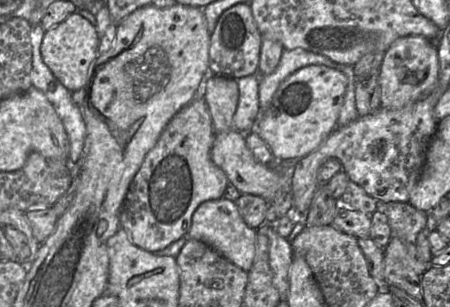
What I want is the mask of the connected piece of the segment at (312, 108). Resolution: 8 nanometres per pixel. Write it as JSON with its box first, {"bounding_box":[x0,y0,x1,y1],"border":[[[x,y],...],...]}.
{"bounding_box":[254,65,347,160],"border":[[[309,65],[286,78],[274,93],[270,105],[261,112],[254,131],[265,141],[276,160],[299,160],[316,150],[337,127],[347,86],[345,75],[325,65]]]}

